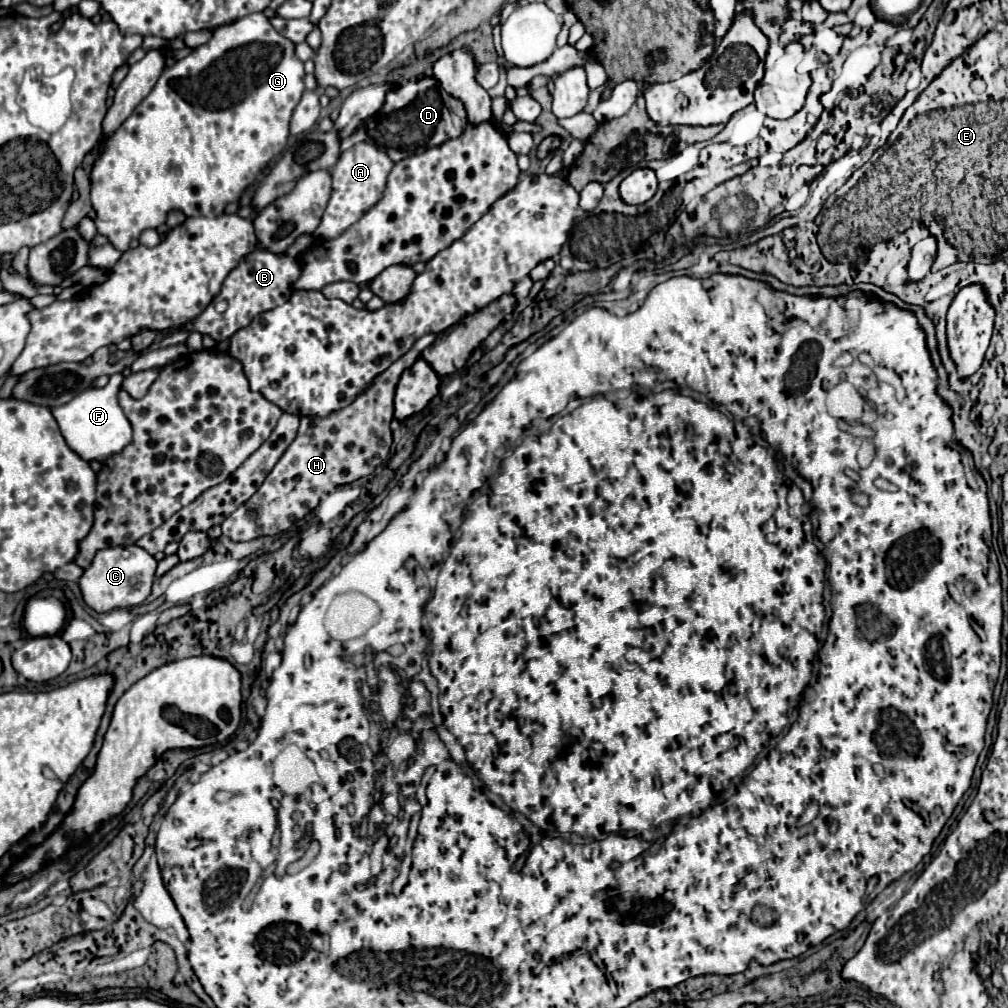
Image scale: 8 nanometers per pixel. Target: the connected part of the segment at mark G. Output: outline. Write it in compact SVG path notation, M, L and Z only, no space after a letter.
M251 13L243 19L237 19L235 23L231 25L223 25L223 27L217 27L215 29L215 35L211 37L209 43L205 45L199 45L197 49L193 49L187 57L175 61L173 65L169 65L157 85L153 87L153 91L135 107L135 111L121 123L119 129L115 129L103 143L103 149L95 155L95 163L93 163L93 169L91 169L91 203L93 203L93 209L97 211L97 219L95 219L95 225L97 225L97 231L101 235L105 235L119 251L127 251L129 249L129 243L131 239L137 239L145 229L157 229L159 225L165 223L167 219L167 213L169 211L183 211L187 217L215 217L215 215L221 215L225 205L227 203L233 203L241 197L241 193L255 181L255 177L259 175L259 171L275 157L279 155L285 145L287 145L287 139L289 139L289 121L291 121L291 113L295 109L295 105L299 103L301 99L301 93L305 91L305 85L303 85L303 77L305 77L305 71L303 71L303 63L295 57L293 53L293 43L285 37L281 37L269 23L269 19L263 15L263 13Z

